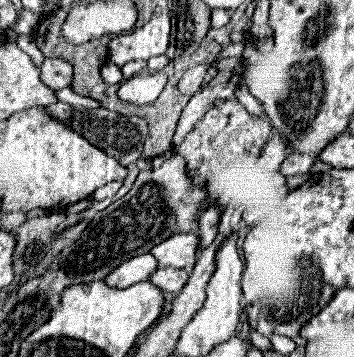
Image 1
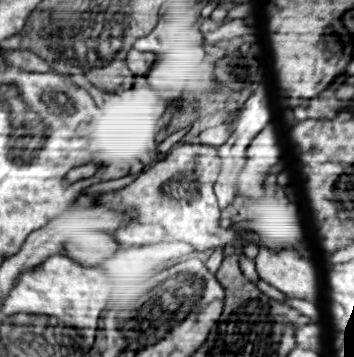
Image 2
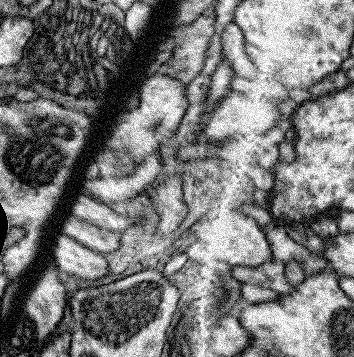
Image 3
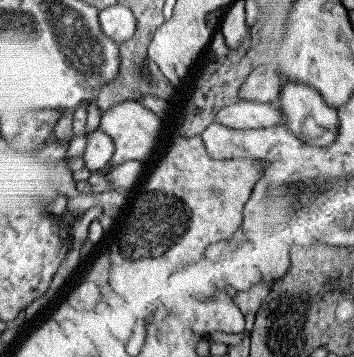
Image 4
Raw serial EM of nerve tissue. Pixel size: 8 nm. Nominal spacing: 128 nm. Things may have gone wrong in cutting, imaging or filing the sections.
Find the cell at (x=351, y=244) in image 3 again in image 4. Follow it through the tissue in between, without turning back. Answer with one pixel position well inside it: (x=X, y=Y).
(x=26, y=129)

